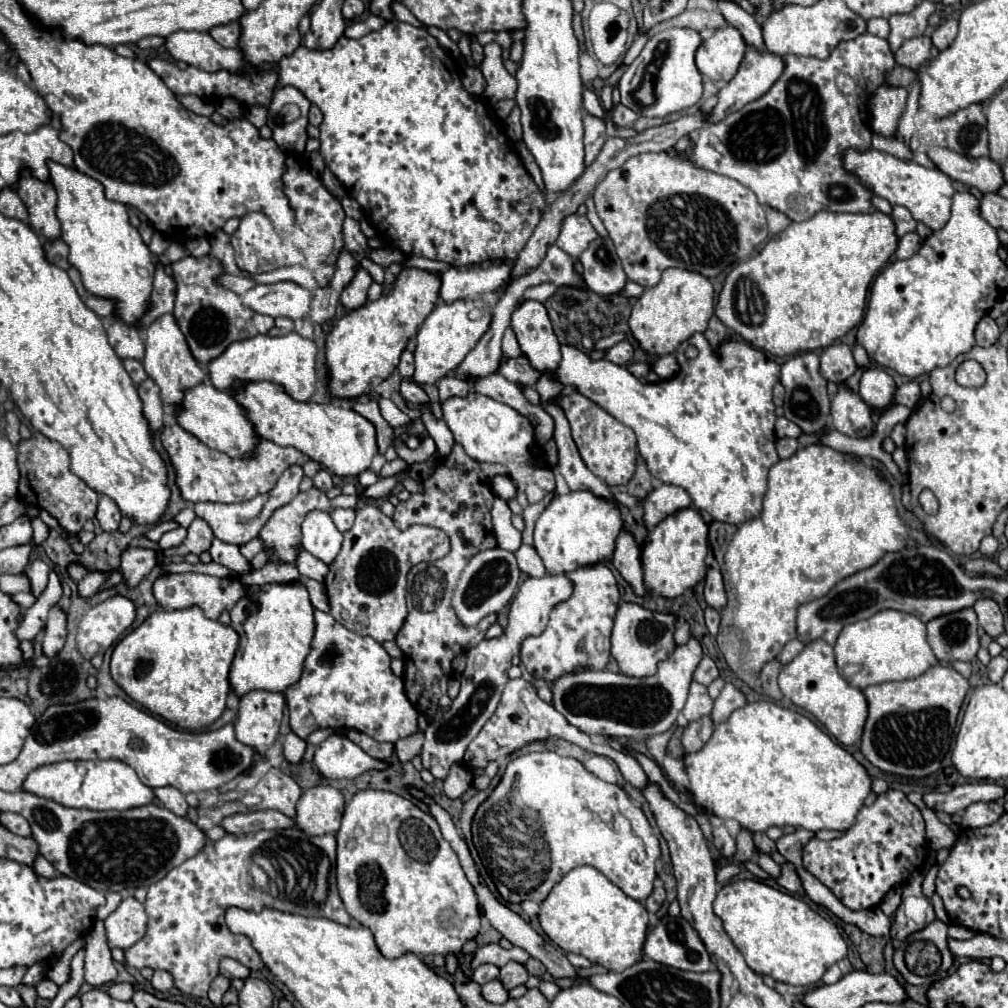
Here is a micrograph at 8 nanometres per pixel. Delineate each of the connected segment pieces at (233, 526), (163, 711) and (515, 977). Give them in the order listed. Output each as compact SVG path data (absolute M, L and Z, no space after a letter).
M292 465L292 467L288 467L288 469L282 473L282 477L278 479L276 487L270 489L268 493L264 493L264 495L256 495L256 497L250 499L250 501L230 503L230 505L226 505L226 503L196 503L196 505L194 505L194 511L196 511L198 517L202 517L202 519L208 521L210 529L214 531L214 537L218 537L218 539L224 541L224 543L232 543L232 545L238 545L238 547L240 547L240 545L246 545L248 541L252 541L254 537L258 537L260 529L262 529L264 523L270 519L270 515L272 515L276 509L288 505L288 503L298 495L298 487L300 487L302 477L304 477L302 467Z
M198 607L154 611L114 647L112 679L130 699L162 719L182 729L202 729L212 725L226 709L230 665L238 641L240 637L230 625L208 619Z
M510 961L500 969L500 977L498 979L502 981L502 985L506 989L514 989L516 985L524 985L528 981L528 971L526 971L524 965L520 965L516 961Z

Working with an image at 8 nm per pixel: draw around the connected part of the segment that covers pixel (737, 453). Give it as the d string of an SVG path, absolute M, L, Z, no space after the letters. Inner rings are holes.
M702 333L692 335L677 349L676 358L682 369L666 381L640 383L626 367L614 365L606 359L590 361L590 357L576 347L562 347L562 363L554 371L556 379L564 385L574 385L584 397L606 409L614 419L630 427L638 437L638 451L646 461L648 471L662 483L678 485L688 491L692 505L710 513L716 521L742 525L756 519L762 511L762 499L766 493L768 469L778 461L776 435L774 435L774 403L772 387L780 377L780 365L764 355L764 351L752 347L746 341L726 341L720 345L720 357L716 357ZM688 345L698 349L696 359L688 359L684 352Z

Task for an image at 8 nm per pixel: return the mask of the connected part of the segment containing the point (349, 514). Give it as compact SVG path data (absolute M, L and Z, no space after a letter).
M334 509L330 515L332 515L334 525L342 533L346 533L352 527L352 523L354 523L354 509Z

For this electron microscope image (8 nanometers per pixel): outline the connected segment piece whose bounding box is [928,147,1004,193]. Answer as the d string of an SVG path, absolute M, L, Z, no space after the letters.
M930 147L928 157L936 165L936 169L946 173L952 181L976 187L982 193L998 191L1004 185L1000 165L994 163L990 157L970 159L968 155L958 155L944 147Z

